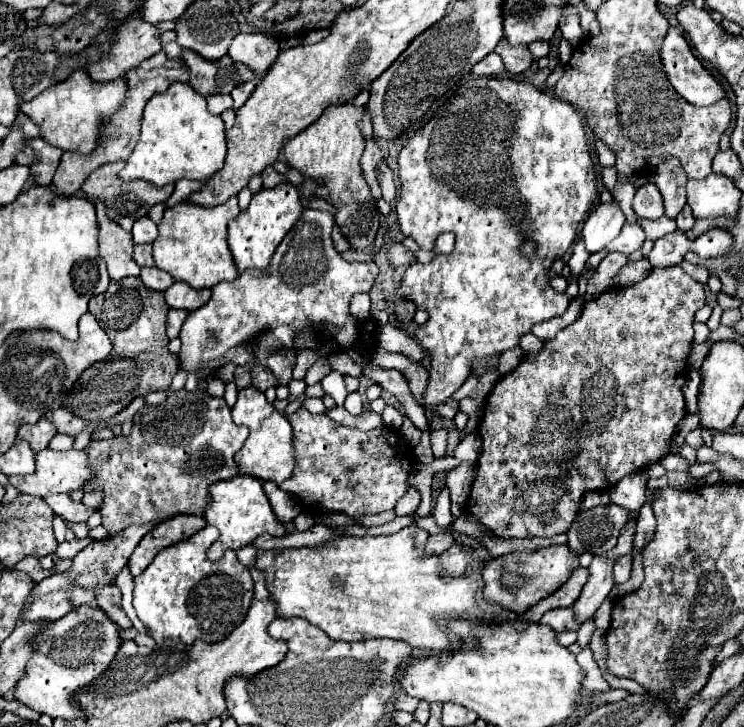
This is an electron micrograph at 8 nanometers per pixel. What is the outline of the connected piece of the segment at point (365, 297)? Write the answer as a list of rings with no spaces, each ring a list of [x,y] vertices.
[[[368,293],[356,294],[349,304],[349,311],[357,320],[364,321],[370,315],[371,301]]]

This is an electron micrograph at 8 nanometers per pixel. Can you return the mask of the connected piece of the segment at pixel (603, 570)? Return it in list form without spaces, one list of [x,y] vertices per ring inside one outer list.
[[[593,557],[593,563],[588,570],[591,571],[589,581],[585,583],[581,595],[572,608],[578,624],[583,624],[591,619],[602,602],[613,589],[613,561],[607,561],[603,557]]]

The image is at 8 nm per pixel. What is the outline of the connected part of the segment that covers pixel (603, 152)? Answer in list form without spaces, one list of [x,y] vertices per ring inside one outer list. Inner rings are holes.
[[[597,140],[595,143],[595,152],[597,154],[600,165],[614,165],[615,154],[609,147],[605,146],[605,143],[601,143],[601,140]]]

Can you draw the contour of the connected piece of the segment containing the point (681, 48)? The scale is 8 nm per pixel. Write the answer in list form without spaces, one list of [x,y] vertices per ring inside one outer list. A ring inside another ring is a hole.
[[[669,27],[669,33],[663,39],[663,49],[661,49],[661,59],[665,73],[669,77],[669,83],[677,89],[677,93],[687,99],[691,105],[713,105],[725,97],[725,89],[721,83],[701,65],[701,61],[691,53],[683,33],[675,27]]]

